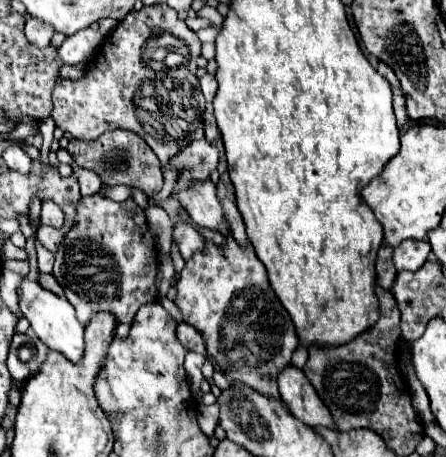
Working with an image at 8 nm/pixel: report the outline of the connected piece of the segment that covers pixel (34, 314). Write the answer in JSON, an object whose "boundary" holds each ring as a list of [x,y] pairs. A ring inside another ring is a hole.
{"boundary":[[[26,281],[22,285],[20,309],[22,309],[24,317],[30,321],[30,327],[34,329],[36,337],[42,343],[46,343],[52,351],[62,353],[72,363],[78,363],[84,357],[84,325],[76,319],[74,307],[66,301],[66,297],[58,297],[58,295],[46,291],[44,287],[40,287],[40,283]]]}

